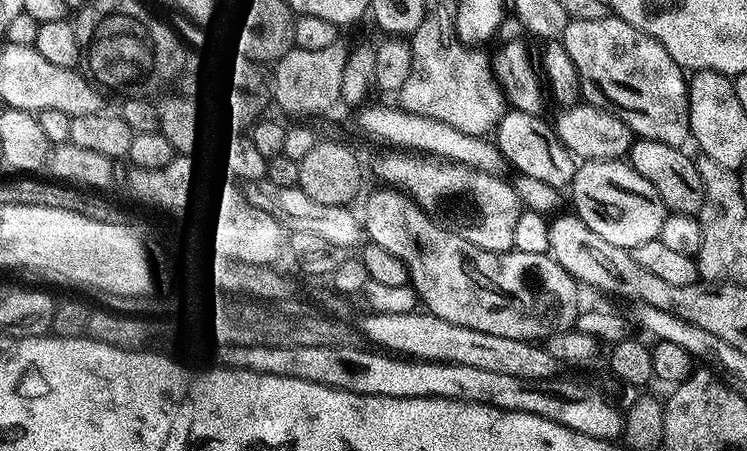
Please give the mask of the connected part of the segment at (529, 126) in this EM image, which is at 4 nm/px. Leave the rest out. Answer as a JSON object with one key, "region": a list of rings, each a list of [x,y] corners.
{"region":[[[517,110],[505,111],[504,117],[496,125],[494,143],[500,149],[505,161],[514,166],[513,169],[522,175],[538,178],[559,190],[571,185],[576,176],[578,160],[570,149],[556,136],[555,127],[543,120],[543,115],[520,112]]]}

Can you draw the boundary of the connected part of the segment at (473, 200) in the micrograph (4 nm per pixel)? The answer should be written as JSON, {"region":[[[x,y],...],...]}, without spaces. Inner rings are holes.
{"region":[[[388,150],[376,164],[376,176],[384,183],[381,185],[409,196],[421,210],[466,238],[466,242],[491,252],[513,251],[514,226],[518,226],[522,205],[511,183],[500,176],[493,179],[440,162],[409,159],[408,150]]]}

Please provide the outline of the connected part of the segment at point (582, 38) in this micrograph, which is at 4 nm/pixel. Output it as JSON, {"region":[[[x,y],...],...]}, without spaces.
{"region":[[[613,14],[591,22],[569,20],[562,43],[580,79],[580,96],[587,103],[621,119],[637,137],[666,142],[675,148],[689,143],[690,114],[685,69],[680,68],[678,62],[670,58],[670,54],[666,54],[666,50],[653,36],[630,26],[630,22]]]}

